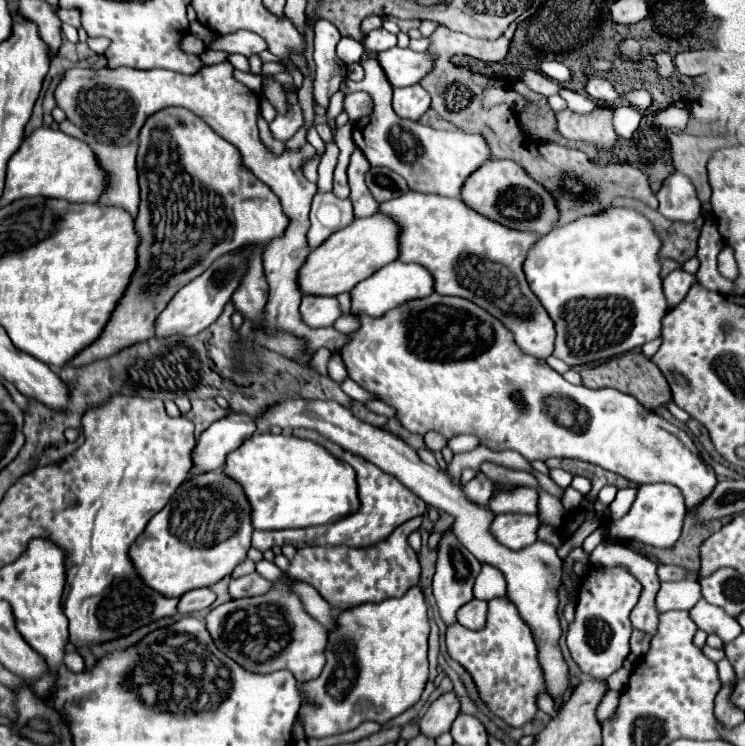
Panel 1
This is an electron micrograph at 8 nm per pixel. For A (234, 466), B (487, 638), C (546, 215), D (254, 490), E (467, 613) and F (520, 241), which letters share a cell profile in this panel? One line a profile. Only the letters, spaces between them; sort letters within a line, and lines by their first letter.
A D
B
C
E
F

